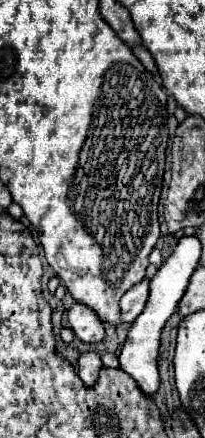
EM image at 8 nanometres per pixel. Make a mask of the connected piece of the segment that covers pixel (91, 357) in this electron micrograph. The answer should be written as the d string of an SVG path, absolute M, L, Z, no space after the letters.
M87 351L79 357L79 377L81 381L91 387L95 381L97 381L97 375L99 375L99 369L103 367L101 363L101 355L97 351Z

